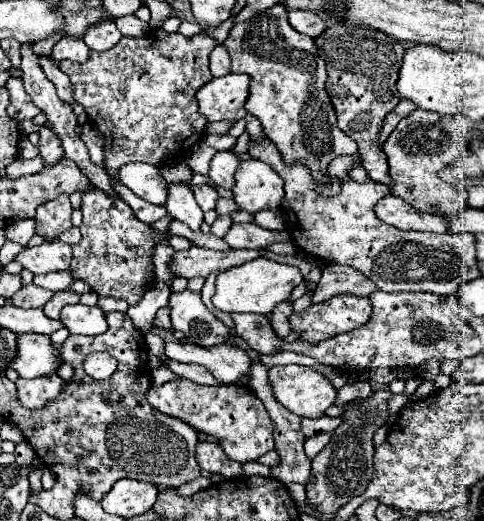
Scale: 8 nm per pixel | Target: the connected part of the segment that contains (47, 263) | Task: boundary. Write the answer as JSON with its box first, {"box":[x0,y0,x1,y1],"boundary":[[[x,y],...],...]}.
{"box":[17,240,71,274],"boundary":[[[49,240],[37,248],[25,248],[17,256],[17,262],[21,262],[33,274],[61,272],[67,270],[71,262],[71,246],[61,240]]]}

